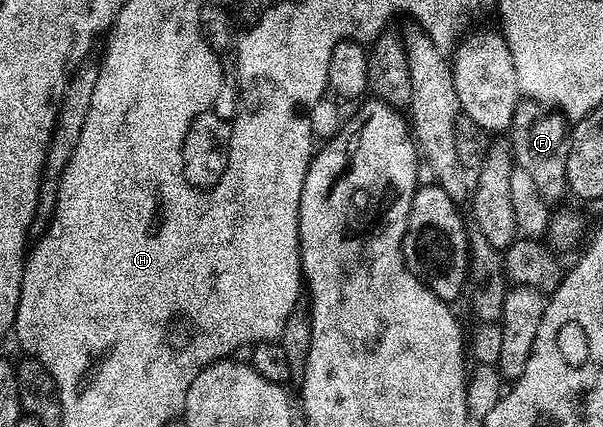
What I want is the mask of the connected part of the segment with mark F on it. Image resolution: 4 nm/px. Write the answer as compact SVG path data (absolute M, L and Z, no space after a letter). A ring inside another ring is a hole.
M520 98L517 109L513 113L513 121L509 128L509 142L511 154L515 157L515 165L518 170L529 173L533 185L537 185L537 193L548 205L555 205L562 195L568 194L567 189L567 158L569 157L569 145L571 137L569 134L569 123L558 110L550 111L539 103L534 103L534 98Z

